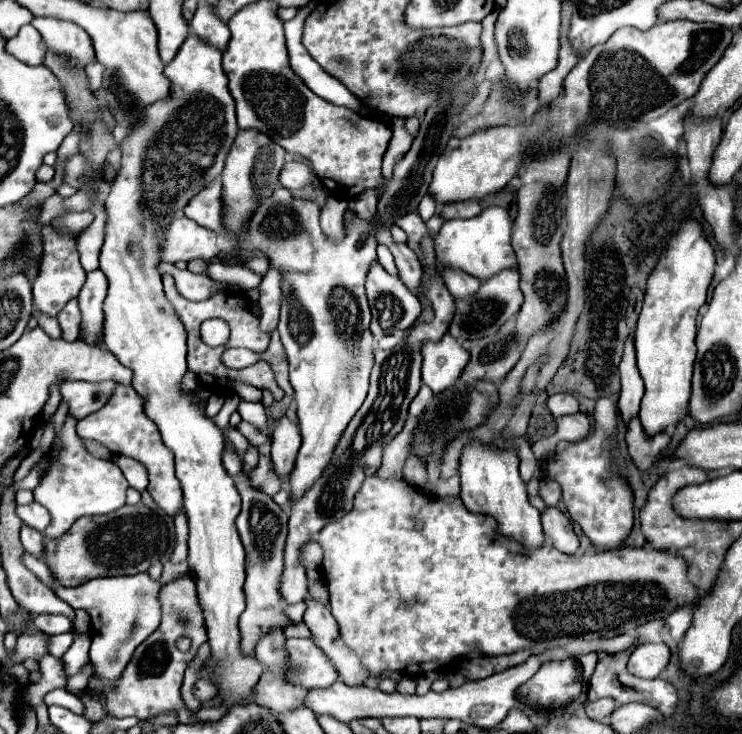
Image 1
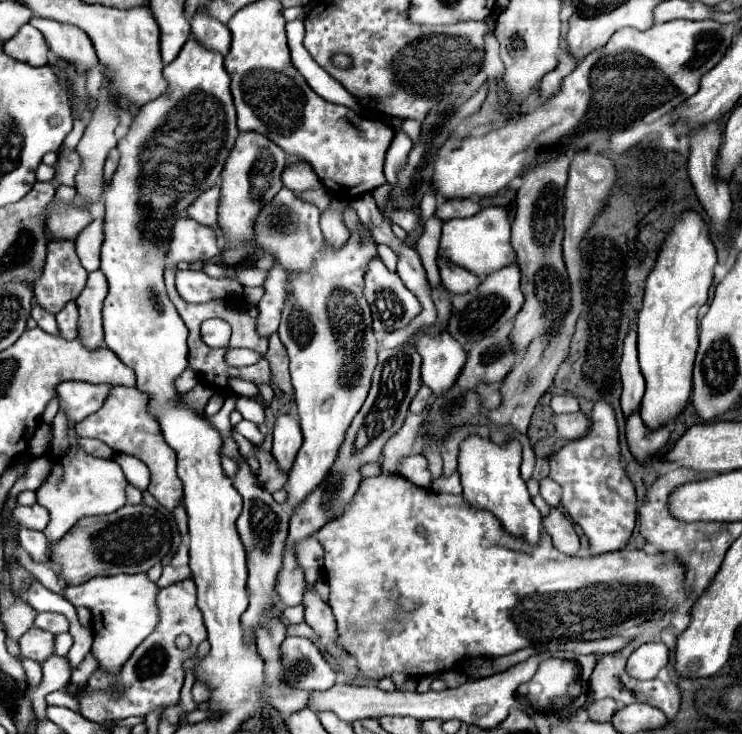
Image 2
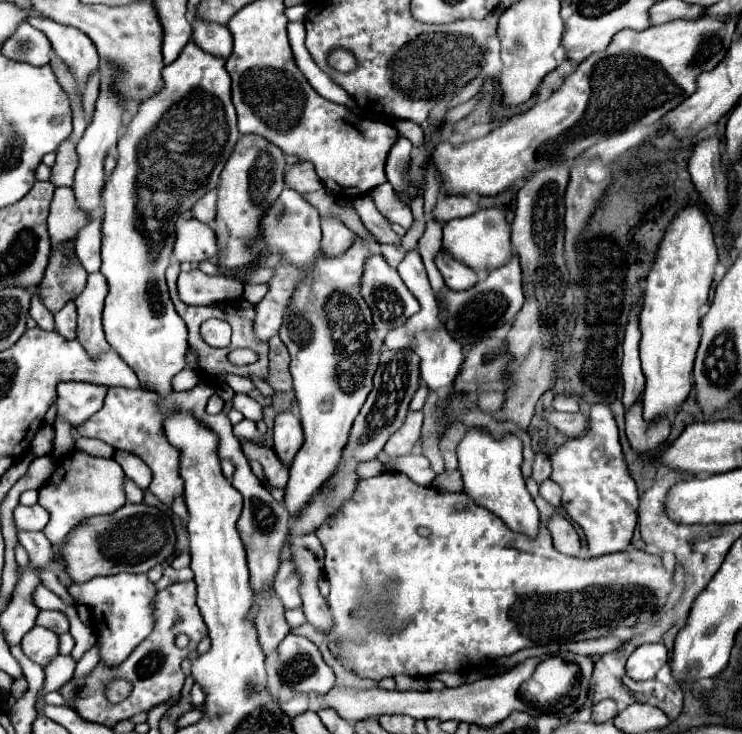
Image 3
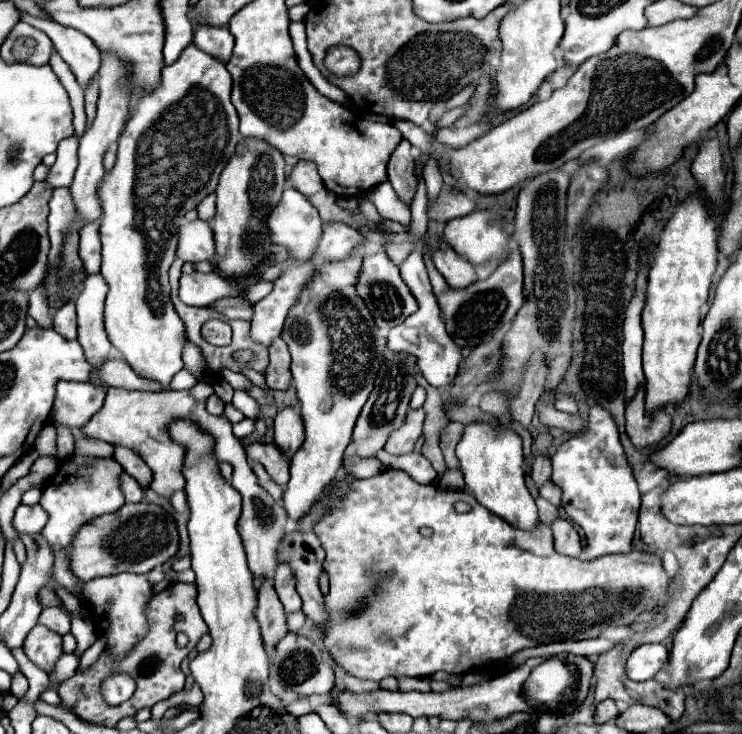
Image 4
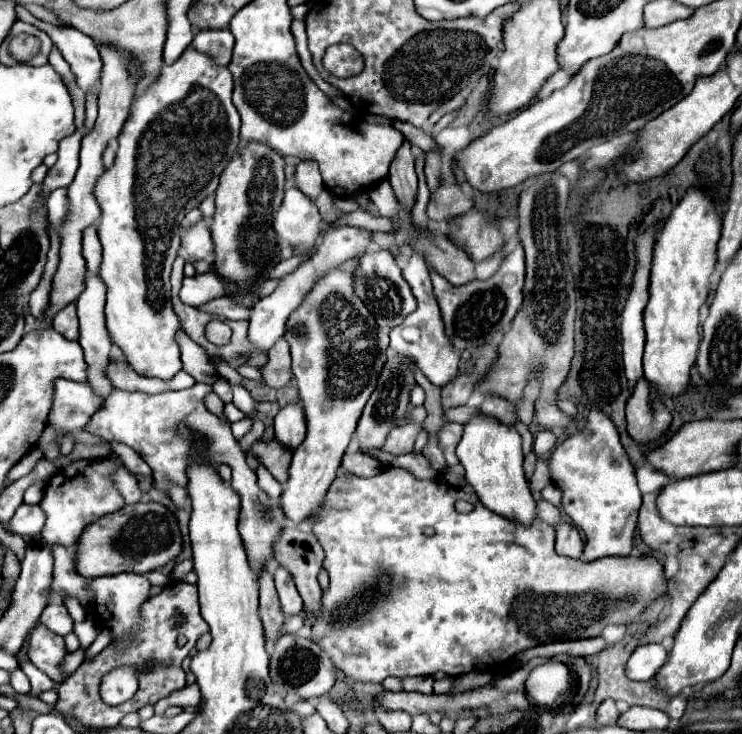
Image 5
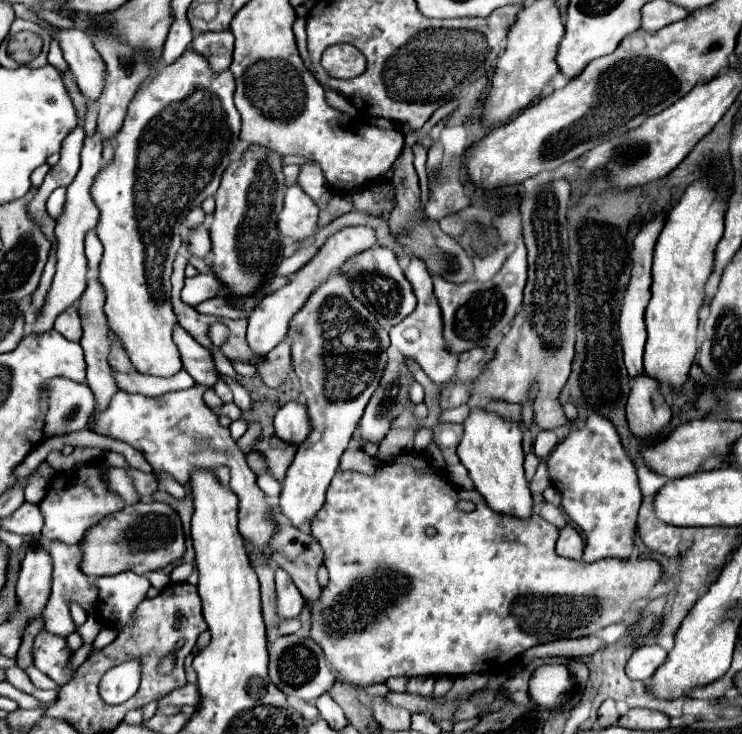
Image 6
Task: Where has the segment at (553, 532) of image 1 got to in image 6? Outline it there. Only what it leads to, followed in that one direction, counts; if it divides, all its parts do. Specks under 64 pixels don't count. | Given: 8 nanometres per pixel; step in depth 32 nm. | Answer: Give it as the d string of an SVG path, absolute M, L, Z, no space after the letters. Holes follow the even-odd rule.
M570 524L560 528L560 536L558 536L558 542L556 542L556 552L560 556L572 558L572 560L580 560L582 558L582 550L584 550L584 542L582 542L578 530L572 528Z

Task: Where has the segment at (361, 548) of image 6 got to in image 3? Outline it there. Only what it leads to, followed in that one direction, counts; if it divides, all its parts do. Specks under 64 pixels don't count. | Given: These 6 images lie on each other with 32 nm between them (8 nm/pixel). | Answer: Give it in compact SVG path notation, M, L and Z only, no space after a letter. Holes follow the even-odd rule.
M384 472L374 478L360 480L352 500L340 510L332 520L326 520L316 532L318 540L322 542L326 550L326 562L324 562L324 572L330 582L330 594L328 594L328 606L332 608L334 616L334 630L332 630L332 646L336 652L340 652L340 660L344 664L352 664L352 672L360 678L370 678L370 680L382 680L386 676L394 674L408 674L412 678L416 676L434 676L436 672L458 672L464 666L476 664L476 662L486 662L496 660L508 654L514 654L522 648L530 646L548 646L548 644L562 644L562 642L574 642L574 640L592 640L592 638L602 638L606 632L618 628L618 626L634 626L638 624L638 616L648 612L656 614L660 612L670 596L676 590L674 574L664 568L660 556L646 554L644 550L624 550L616 554L604 554L598 558L572 558L566 554L560 554L552 546L550 532L540 526L538 538L528 540L524 534L514 534L510 532L498 516L494 516L490 510L476 506L466 498L464 492L460 494L450 494L450 492L440 492L430 486L418 486L414 484L408 476L400 472ZM458 504L464 504L464 510L458 508ZM494 542L494 544L492 544Z

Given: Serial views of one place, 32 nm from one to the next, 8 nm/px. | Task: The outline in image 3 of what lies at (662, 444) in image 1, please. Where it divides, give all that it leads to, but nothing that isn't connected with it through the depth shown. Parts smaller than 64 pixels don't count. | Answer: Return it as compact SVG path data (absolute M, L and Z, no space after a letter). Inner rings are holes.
M634 404L626 414L626 436L636 454L644 454L656 450L662 442L666 442L670 434L670 422L660 418L650 424L642 418L642 404Z

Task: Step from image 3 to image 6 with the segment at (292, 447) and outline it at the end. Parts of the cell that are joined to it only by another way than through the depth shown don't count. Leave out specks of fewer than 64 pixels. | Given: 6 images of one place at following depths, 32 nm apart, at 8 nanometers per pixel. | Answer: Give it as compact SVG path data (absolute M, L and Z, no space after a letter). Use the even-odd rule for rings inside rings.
M302 402L284 404L274 418L276 436L288 444L302 444L310 432L310 420L306 416L306 406Z

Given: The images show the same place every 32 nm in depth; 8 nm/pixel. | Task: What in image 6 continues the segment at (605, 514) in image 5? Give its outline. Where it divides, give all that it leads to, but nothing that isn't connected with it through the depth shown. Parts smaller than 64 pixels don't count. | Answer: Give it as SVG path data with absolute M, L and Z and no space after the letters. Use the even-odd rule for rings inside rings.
M592 412L584 428L574 430L546 460L552 484L562 492L562 508L586 534L584 562L602 558L628 558L634 550L634 528L642 494L636 468L620 444L614 424Z

